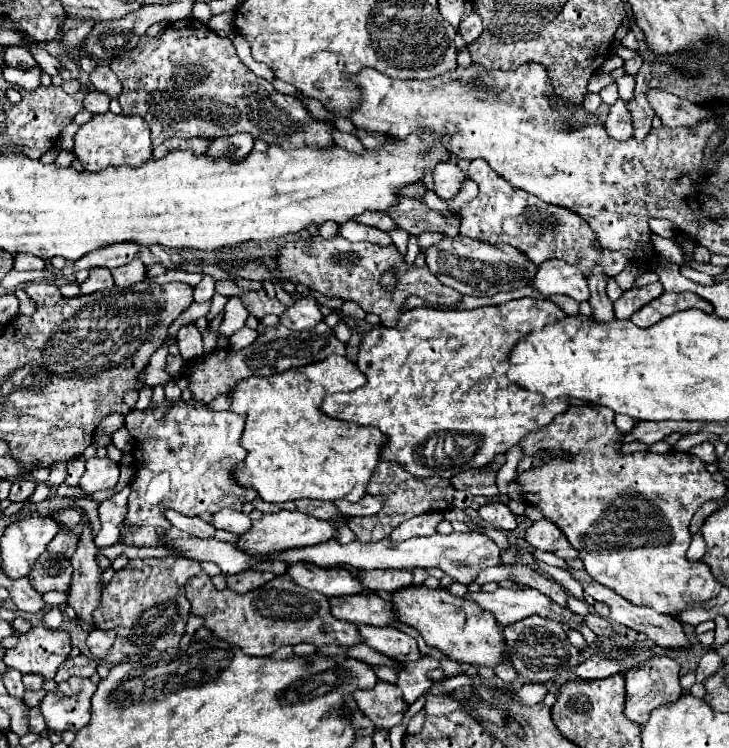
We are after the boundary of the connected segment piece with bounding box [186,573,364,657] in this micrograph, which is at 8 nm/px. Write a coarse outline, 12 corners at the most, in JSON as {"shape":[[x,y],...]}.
{"shape":[[286,573],[244,595],[210,575],[186,583],[190,613],[246,655],[352,647],[358,625]]}

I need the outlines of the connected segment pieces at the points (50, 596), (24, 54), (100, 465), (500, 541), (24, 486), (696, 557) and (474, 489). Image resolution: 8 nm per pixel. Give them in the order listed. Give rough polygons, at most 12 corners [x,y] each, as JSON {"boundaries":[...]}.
{"boundaries":[[[44,593],[48,607],[66,605],[66,593]],[[8,47],[4,61],[10,67],[36,67],[24,47]],[[112,459],[86,461],[78,487],[90,497],[116,487],[120,469]],[[486,530],[488,535],[498,545],[500,550],[508,547],[508,538],[501,530]],[[18,479],[12,483],[10,501],[26,501],[36,481]],[[700,533],[692,537],[686,559],[700,561],[706,543]],[[496,455],[480,469],[462,471],[450,479],[452,487],[472,495],[498,493],[496,475],[506,455]]]}

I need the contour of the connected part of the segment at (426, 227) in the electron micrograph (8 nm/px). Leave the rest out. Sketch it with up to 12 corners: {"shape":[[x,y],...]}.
{"shape":[[400,197],[388,211],[410,235],[460,235],[460,215],[444,215]]}

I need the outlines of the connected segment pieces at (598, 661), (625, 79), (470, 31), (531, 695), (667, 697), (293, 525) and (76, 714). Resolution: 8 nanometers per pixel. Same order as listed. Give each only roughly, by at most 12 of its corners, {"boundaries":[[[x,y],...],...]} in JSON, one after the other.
{"boundaries":[[[592,655],[578,665],[578,679],[604,679],[618,673],[622,661]],[[625,74],[615,81],[619,96],[634,99],[635,77]],[[470,13],[458,27],[462,39],[472,43],[482,33],[482,19]],[[526,683],[514,693],[524,705],[536,705],[548,689],[540,683]],[[650,657],[626,673],[626,717],[684,695],[678,663]],[[300,511],[254,521],[238,547],[250,555],[324,543],[334,521]],[[70,677],[40,705],[48,729],[78,731],[90,721],[96,685]]]}

